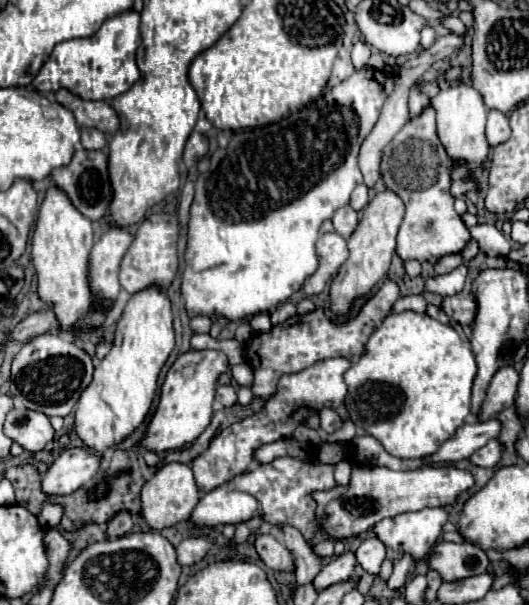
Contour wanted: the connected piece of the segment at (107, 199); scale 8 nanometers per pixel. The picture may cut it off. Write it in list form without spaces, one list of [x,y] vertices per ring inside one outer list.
[[[78,146],[72,162],[66,168],[56,168],[50,176],[54,184],[62,192],[66,192],[66,196],[76,206],[76,210],[84,214],[88,220],[100,222],[102,218],[108,216],[110,204],[112,204],[112,184],[110,184],[110,174],[108,174],[108,156],[102,150],[92,150],[88,156],[88,150]]]

